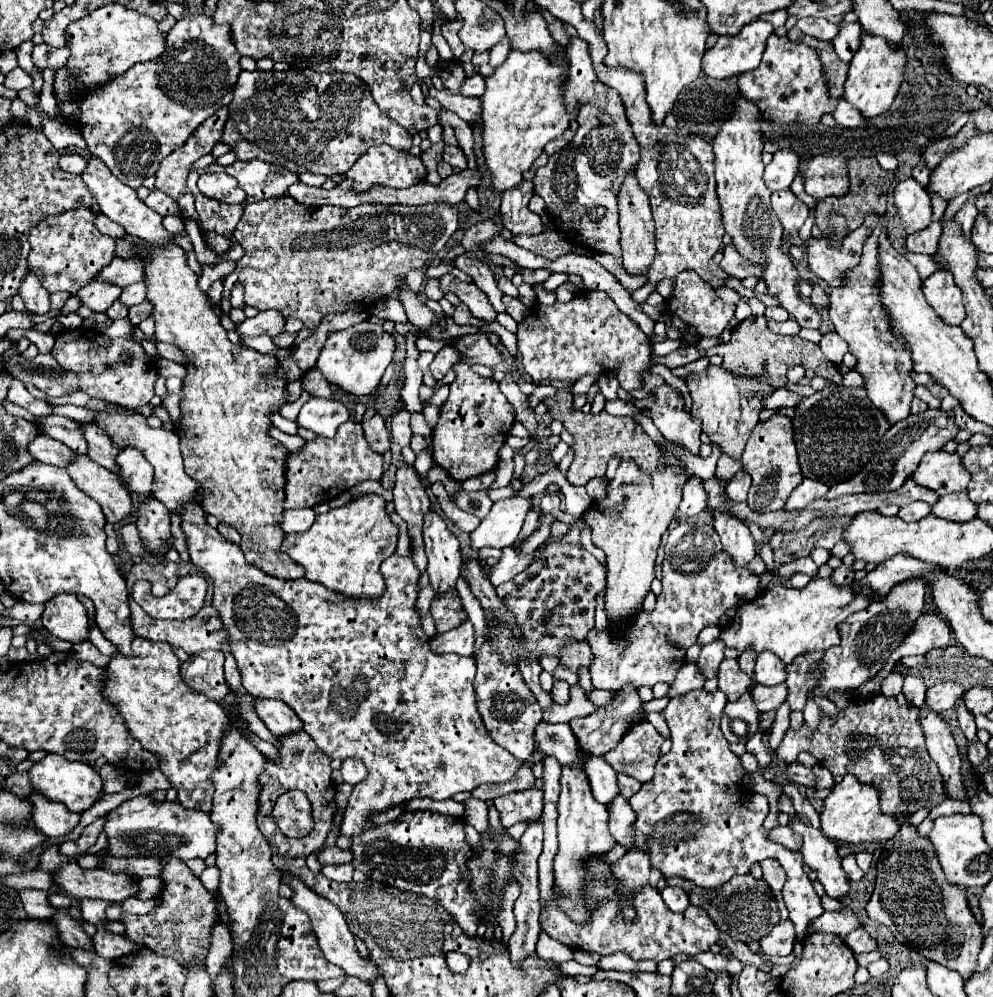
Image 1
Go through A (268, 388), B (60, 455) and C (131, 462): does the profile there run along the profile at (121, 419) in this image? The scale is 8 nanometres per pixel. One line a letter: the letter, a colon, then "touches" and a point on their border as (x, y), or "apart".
A: touches (183, 465)
B: apart
C: touches (146, 460)

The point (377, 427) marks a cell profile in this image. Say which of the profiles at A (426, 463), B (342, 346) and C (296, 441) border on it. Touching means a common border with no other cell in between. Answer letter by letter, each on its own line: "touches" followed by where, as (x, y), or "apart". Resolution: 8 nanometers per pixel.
A: apart
B: apart
C: apart

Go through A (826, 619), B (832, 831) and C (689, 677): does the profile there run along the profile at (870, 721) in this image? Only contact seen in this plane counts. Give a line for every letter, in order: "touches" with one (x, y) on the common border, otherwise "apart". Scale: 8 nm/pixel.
A: apart
B: touches (877, 793)
C: apart

